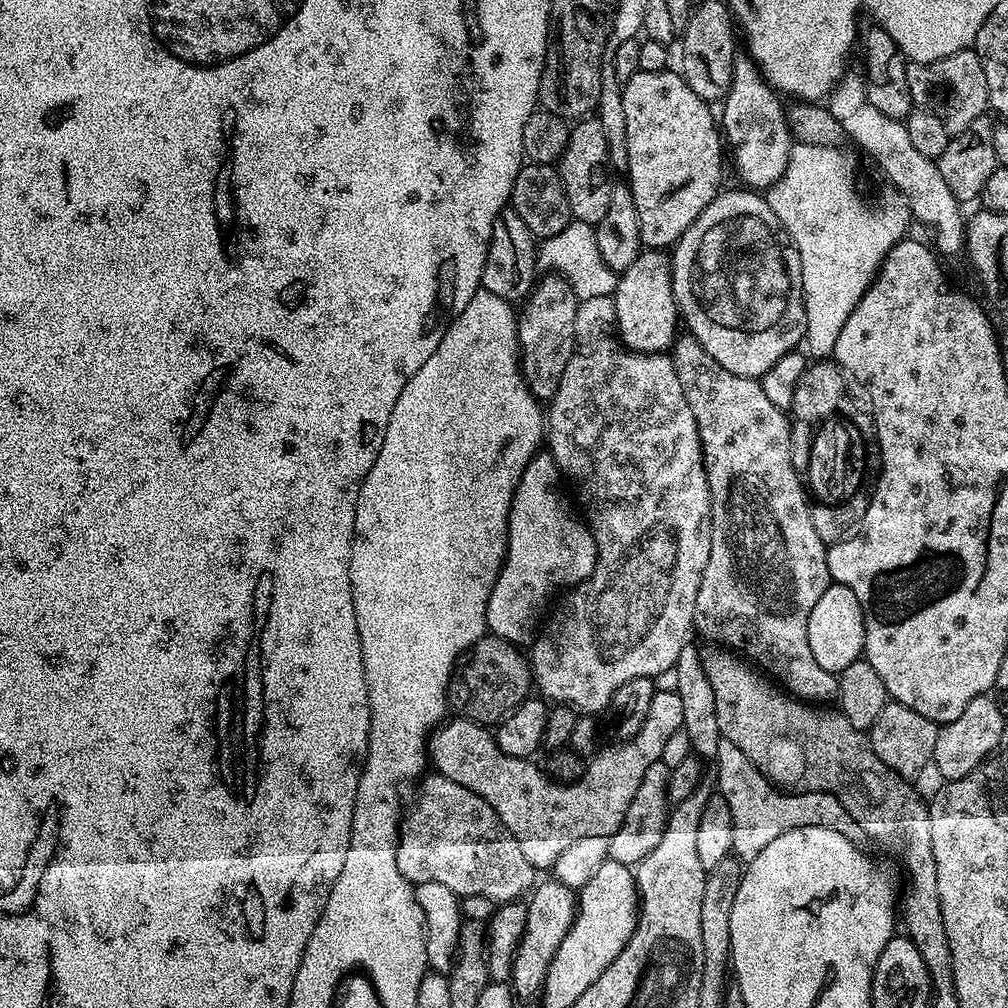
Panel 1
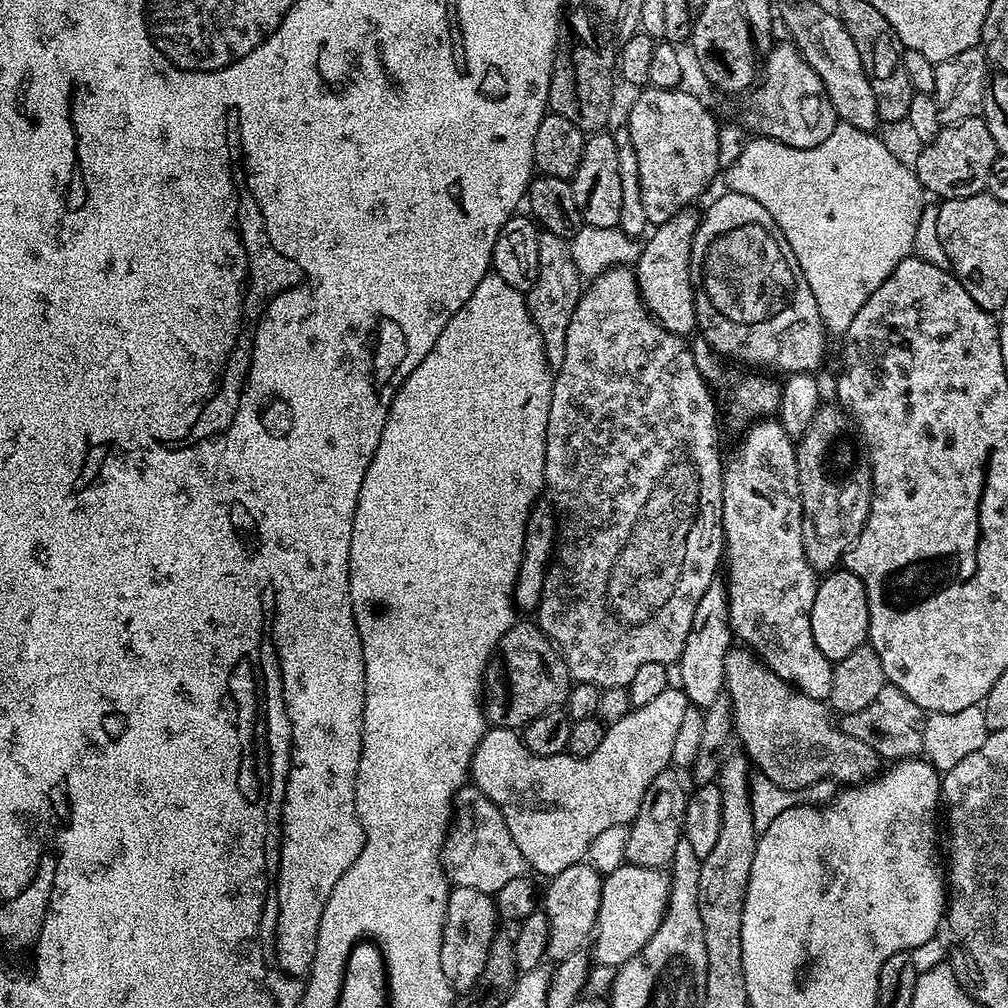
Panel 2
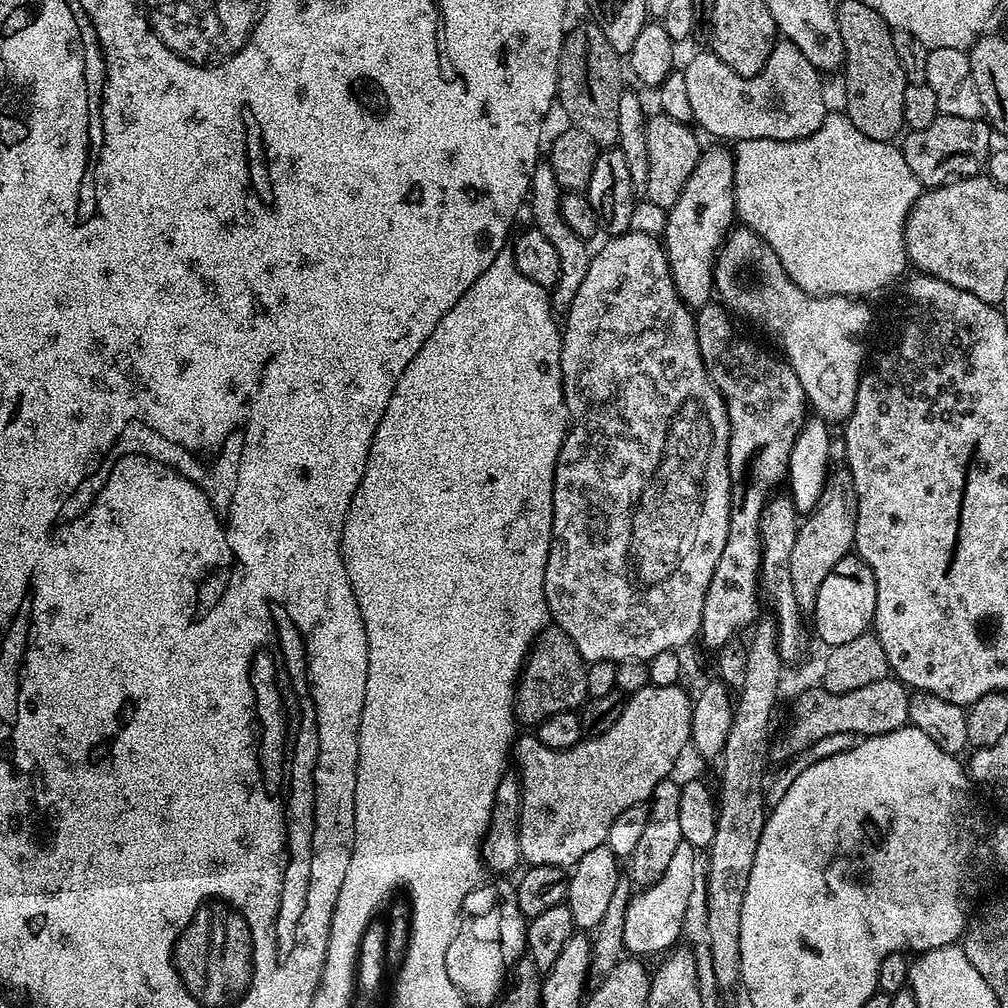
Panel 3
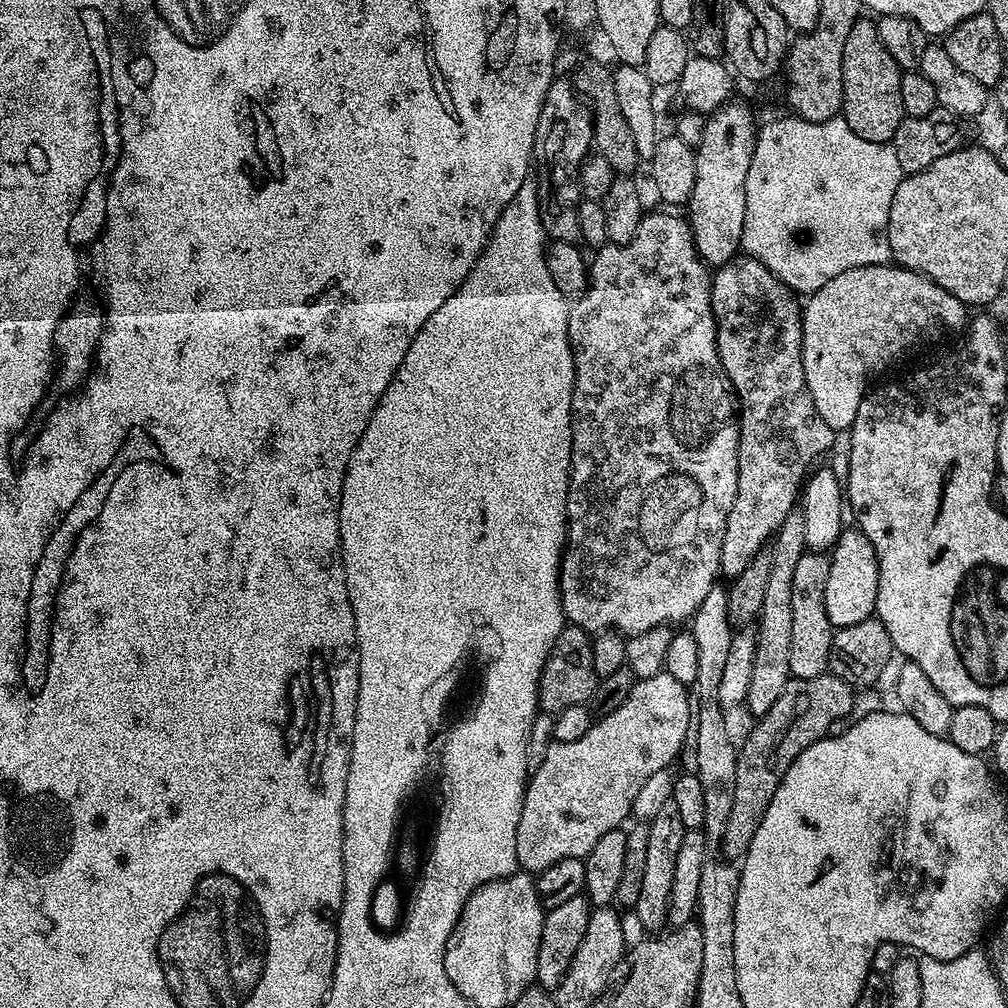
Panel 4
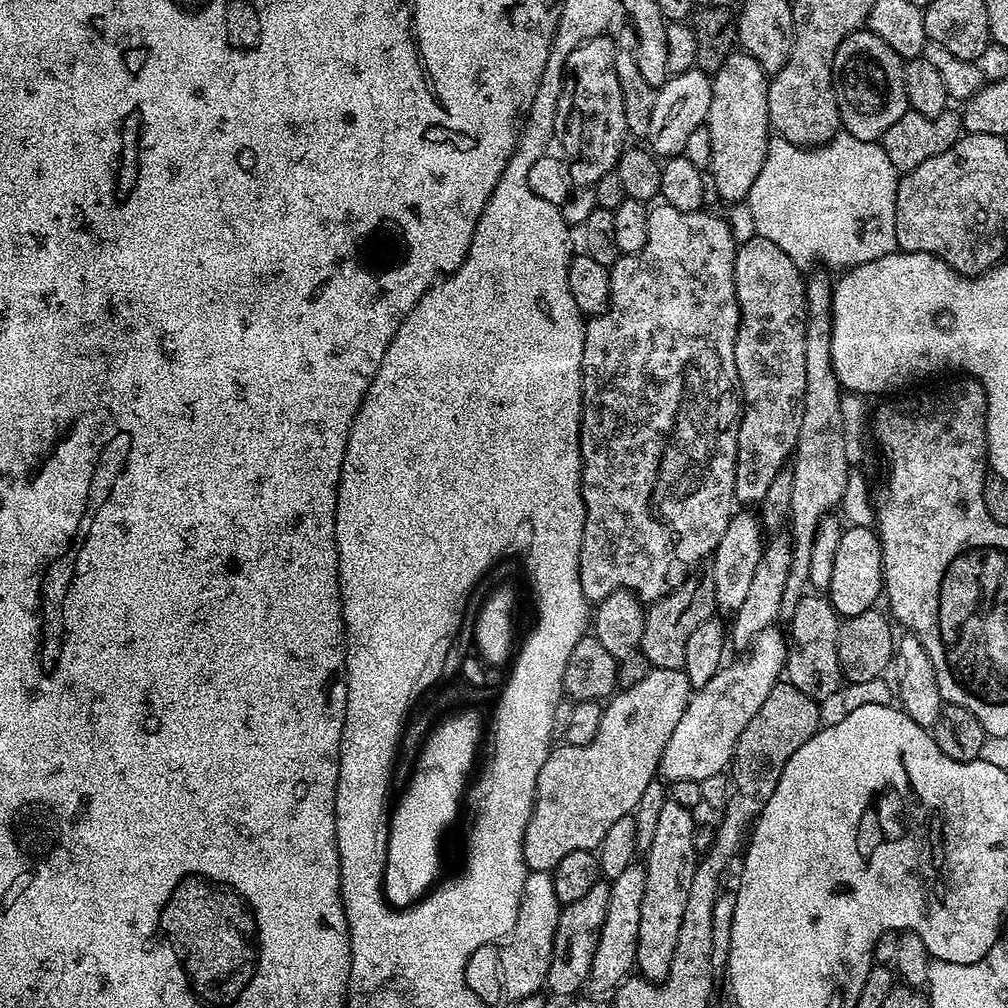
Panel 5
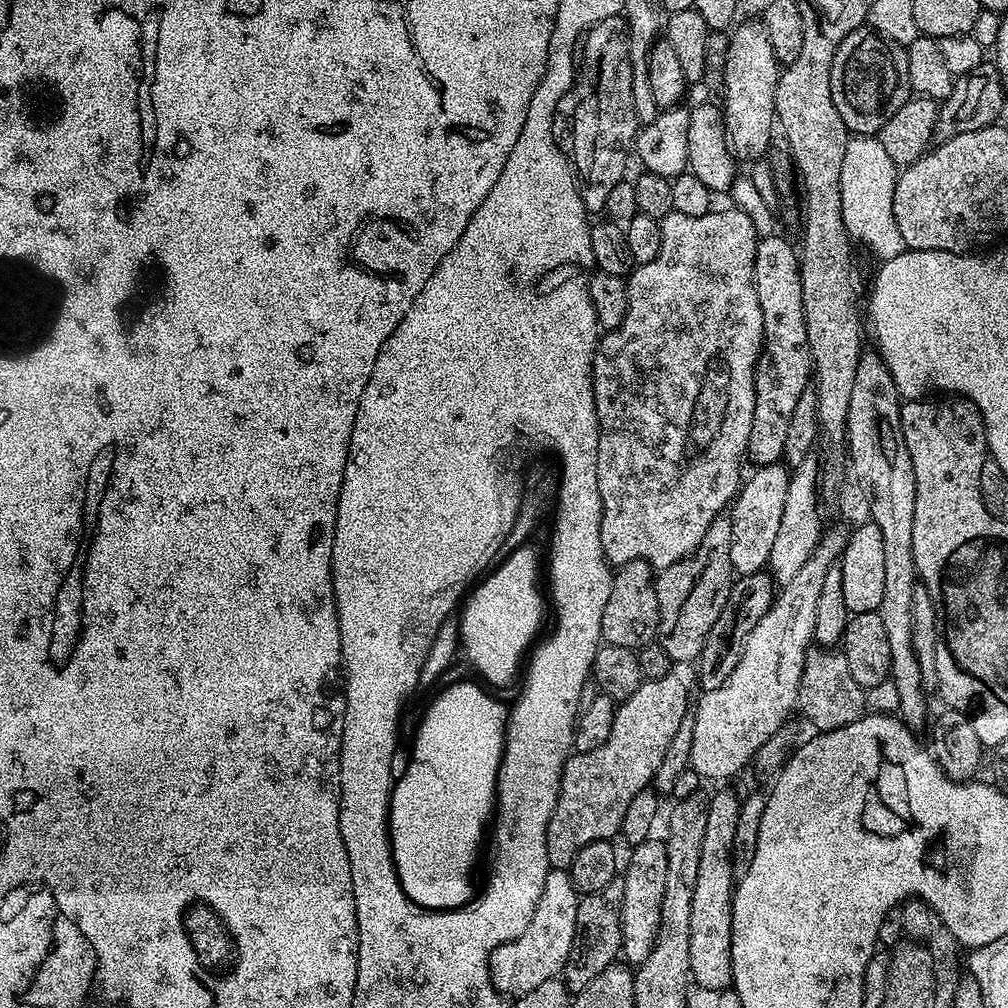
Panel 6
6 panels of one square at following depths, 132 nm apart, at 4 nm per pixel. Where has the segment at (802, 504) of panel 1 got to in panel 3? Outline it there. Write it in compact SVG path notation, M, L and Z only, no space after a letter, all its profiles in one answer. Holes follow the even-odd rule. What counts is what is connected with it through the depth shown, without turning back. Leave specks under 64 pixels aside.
M783 494L773 495L764 508L763 518L761 520L760 533L760 587L763 595L768 595L770 603L776 607L774 619L776 622L776 637L778 638L778 650L780 651L781 661L785 665L792 664L795 660L800 660L804 656L804 651L808 648L808 636L810 640L810 632L804 629L805 613L800 611L798 606L798 598L794 598L794 585L790 582L790 550L794 550L794 542L796 541L796 529L798 527L798 513L796 506L792 501L791 495Z

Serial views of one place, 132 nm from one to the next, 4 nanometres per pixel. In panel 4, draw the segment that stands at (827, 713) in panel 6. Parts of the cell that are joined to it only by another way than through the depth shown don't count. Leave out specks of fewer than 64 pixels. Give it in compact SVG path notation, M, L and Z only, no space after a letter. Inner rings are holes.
M805 551L802 558L798 558L798 567L794 569L792 583L792 604L794 606L794 623L790 633L790 670L795 679L818 678L829 671L828 659L832 645L833 626L826 614L826 578L830 578L830 559L823 552Z

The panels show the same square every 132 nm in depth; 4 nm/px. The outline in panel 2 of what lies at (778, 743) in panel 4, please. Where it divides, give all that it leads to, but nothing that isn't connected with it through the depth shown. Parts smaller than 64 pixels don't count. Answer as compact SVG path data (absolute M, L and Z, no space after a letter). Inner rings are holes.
M885 683L882 690L878 690L878 698L870 702L862 710L845 712L839 717L838 723L850 738L858 738L858 742L866 742L876 752L877 756L888 762L898 760L910 760L919 757L924 750L924 721L926 713L902 690L898 690L894 685Z

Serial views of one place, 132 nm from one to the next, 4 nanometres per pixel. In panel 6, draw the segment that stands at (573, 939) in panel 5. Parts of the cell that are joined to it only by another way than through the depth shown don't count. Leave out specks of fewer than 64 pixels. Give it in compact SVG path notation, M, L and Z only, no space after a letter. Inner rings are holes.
M617 878L606 886L606 890L595 892L589 896L584 896L578 906L578 922L576 923L576 933L574 934L574 946L570 950L570 958L566 958L566 966L562 973L564 985L569 993L580 992L606 966L617 963L622 946L622 918L620 917L620 902L624 899L624 881Z

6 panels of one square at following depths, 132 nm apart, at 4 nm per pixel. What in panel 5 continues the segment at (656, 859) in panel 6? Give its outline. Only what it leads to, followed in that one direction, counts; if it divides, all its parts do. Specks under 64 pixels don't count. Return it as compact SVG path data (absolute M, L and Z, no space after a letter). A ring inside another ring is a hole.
M633 862L618 874L618 878L610 881L610 906L606 906L606 922L602 922L602 930L598 938L598 946L594 954L594 962L590 966L588 983L589 993L608 992L620 987L622 981L636 968L636 951L638 950L638 922L642 922L642 896L646 894L646 874L644 865Z

